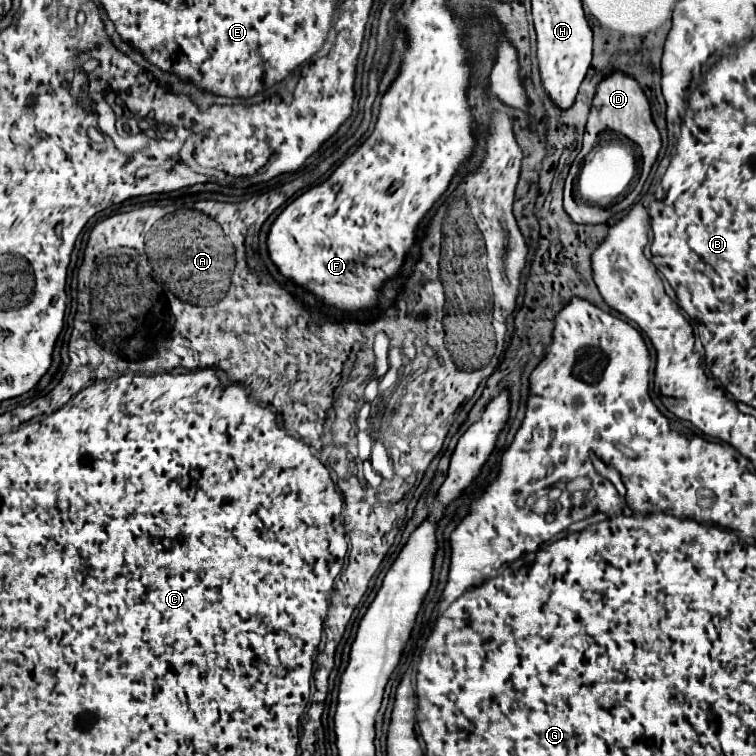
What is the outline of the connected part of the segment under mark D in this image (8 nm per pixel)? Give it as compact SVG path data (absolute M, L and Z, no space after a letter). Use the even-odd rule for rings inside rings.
M615 70L613 74L609 74L607 78L603 78L597 84L591 114L589 114L589 120L585 126L585 136L583 136L585 152L589 152L589 148L597 144L597 136L603 130L615 130L619 134L625 134L631 142L635 142L641 148L641 178L645 180L653 162L657 160L657 154L661 148L661 138L659 138L657 126L651 120L651 108L649 108L649 100L645 96L645 92L641 90L641 86L637 84L637 80L633 76L619 72L619 70Z

